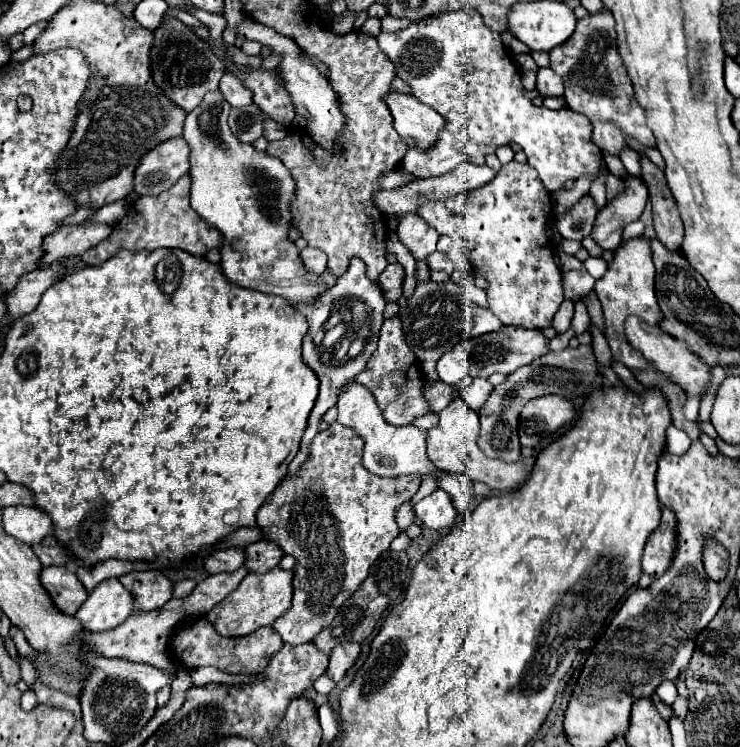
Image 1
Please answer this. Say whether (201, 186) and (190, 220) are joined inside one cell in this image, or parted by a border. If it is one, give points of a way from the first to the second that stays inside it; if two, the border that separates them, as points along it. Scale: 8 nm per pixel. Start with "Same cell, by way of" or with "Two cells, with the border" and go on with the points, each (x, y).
Two cells, with the border (189, 174), (192, 180), (190, 191), (192, 209), (195, 209), (208, 225), (222, 232), (224, 242), (221, 250)

